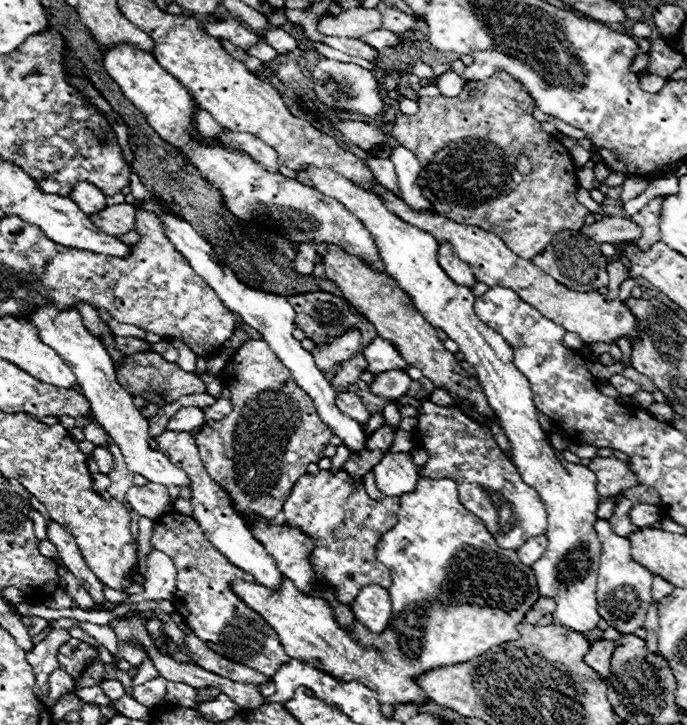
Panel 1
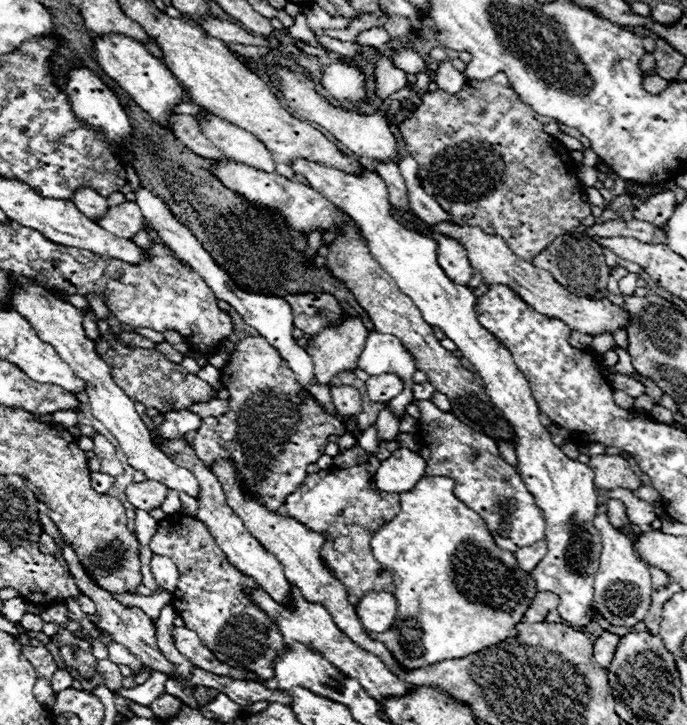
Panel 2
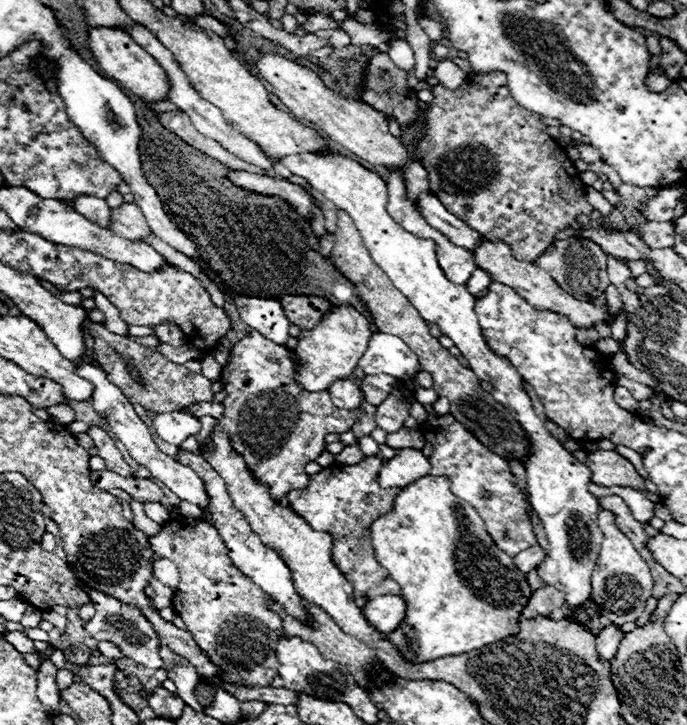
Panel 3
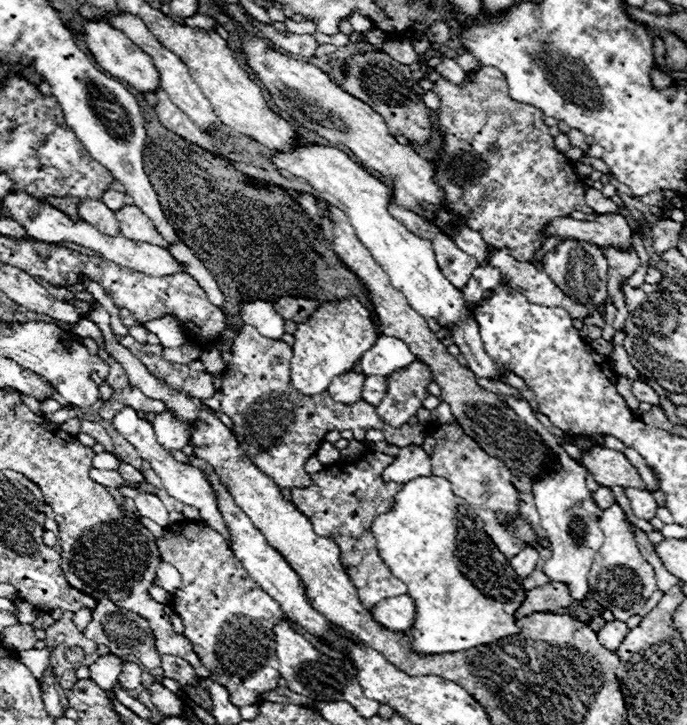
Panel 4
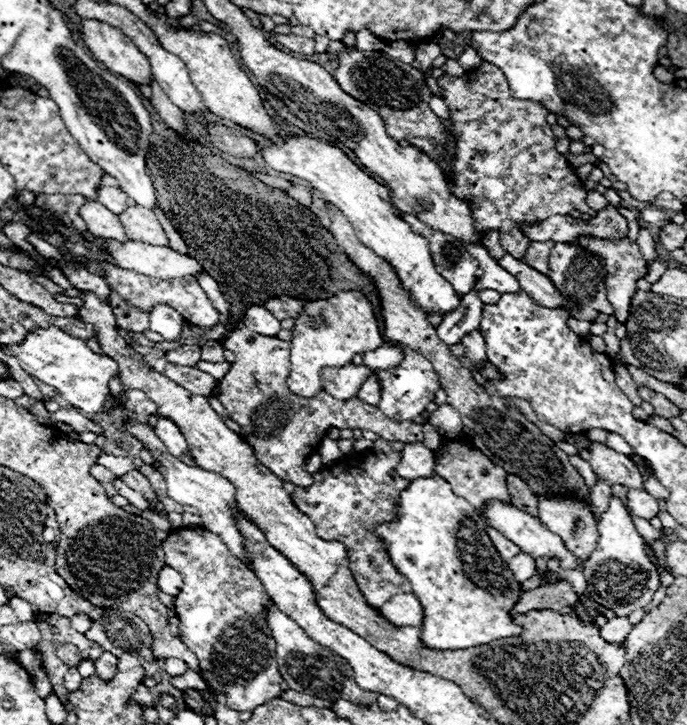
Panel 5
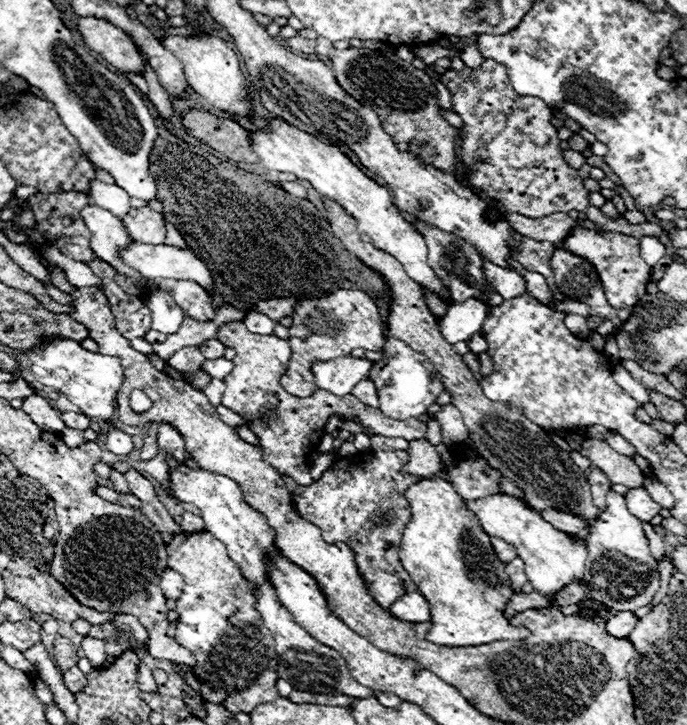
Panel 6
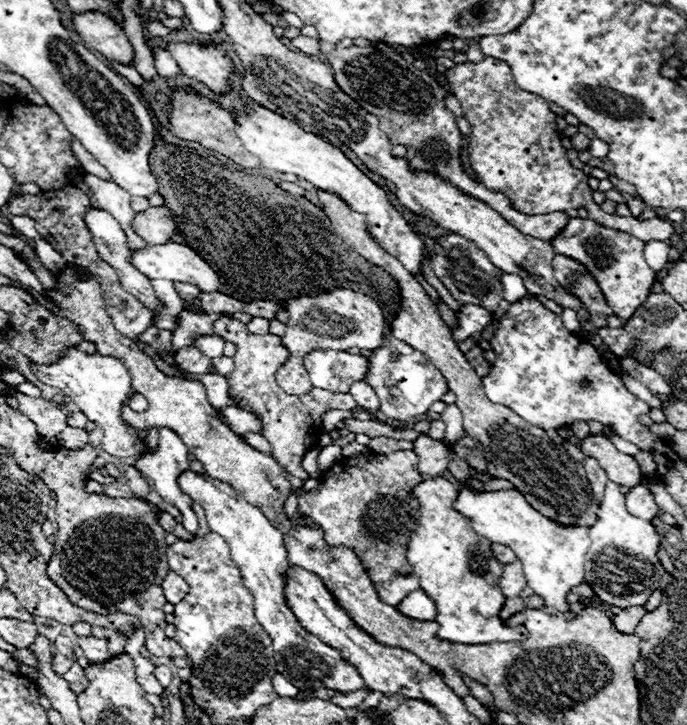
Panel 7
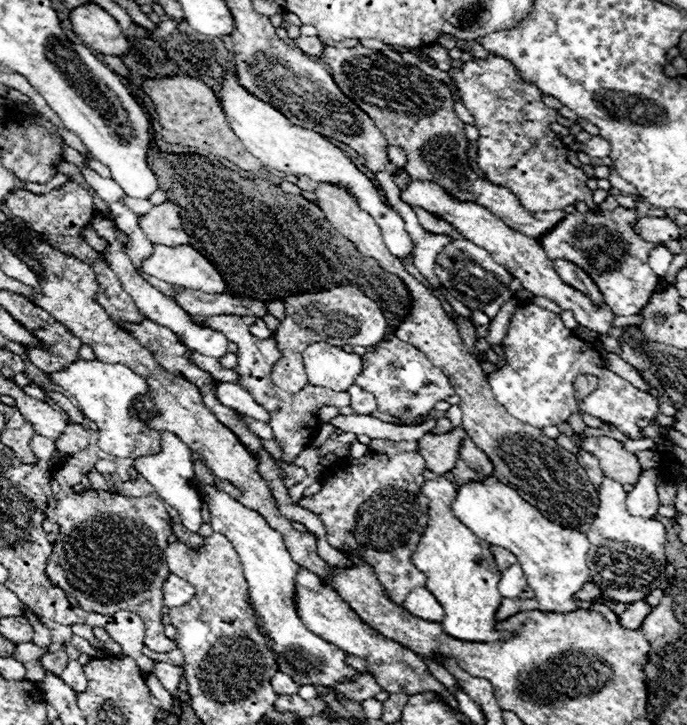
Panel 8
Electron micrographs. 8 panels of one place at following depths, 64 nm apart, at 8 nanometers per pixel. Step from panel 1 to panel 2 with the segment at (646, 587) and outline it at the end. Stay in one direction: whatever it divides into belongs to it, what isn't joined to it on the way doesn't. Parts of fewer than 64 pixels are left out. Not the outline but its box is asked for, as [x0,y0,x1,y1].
[594,514,650,628]

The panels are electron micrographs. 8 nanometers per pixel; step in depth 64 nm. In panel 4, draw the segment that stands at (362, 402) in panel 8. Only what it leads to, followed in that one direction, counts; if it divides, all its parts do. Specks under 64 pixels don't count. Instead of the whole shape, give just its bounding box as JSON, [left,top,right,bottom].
[362,376,388,406]

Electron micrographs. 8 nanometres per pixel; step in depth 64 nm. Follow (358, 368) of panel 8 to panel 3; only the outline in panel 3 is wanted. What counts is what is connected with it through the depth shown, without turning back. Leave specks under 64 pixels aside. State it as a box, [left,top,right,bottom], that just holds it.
[328,380,362,410]

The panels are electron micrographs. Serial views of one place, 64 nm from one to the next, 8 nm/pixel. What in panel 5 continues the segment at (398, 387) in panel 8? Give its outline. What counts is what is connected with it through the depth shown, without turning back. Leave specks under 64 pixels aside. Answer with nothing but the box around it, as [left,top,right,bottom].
[378,348,440,422]

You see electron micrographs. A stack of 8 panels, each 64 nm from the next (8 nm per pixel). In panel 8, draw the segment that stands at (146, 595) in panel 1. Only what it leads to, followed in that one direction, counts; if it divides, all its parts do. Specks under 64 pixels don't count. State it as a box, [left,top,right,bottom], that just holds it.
[162,574,194,608]

